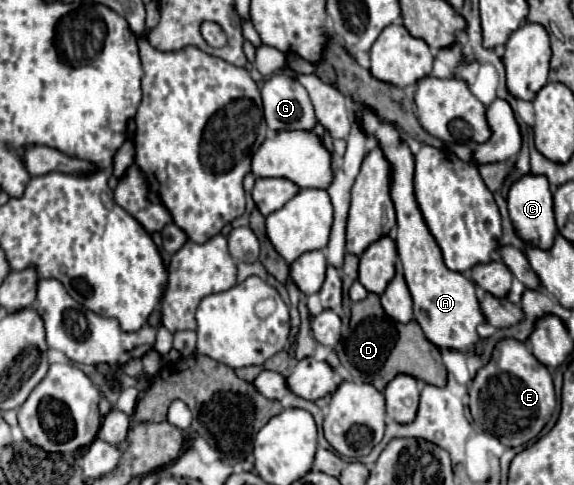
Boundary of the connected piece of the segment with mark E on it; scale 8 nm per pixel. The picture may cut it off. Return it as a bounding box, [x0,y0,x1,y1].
[469,339,555,447]

